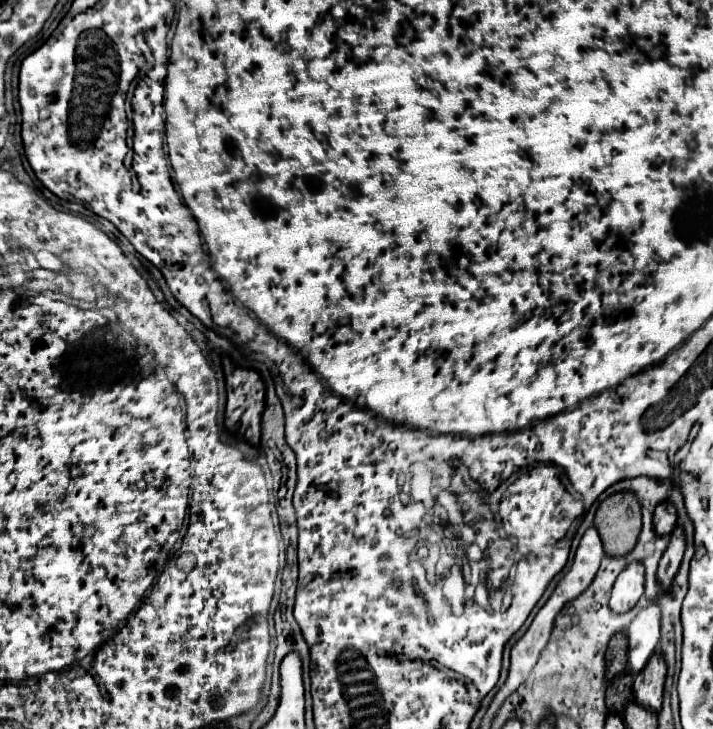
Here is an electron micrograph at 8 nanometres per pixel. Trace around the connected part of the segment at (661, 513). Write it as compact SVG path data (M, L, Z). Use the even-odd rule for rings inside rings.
M665 501L659 503L655 509L655 531L659 535L669 535L677 525L677 511L673 507L673 503Z

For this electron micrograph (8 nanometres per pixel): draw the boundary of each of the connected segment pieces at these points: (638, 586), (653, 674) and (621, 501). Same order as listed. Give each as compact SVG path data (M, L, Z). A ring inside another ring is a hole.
M641 561L629 563L617 577L613 591L611 591L611 603L609 607L615 613L625 613L633 609L643 595L643 585L645 585L645 567Z
M655 651L655 655L651 655L651 659L647 661L647 667L639 675L635 675L635 683L633 683L635 701L651 711L659 711L663 701L665 673L667 673L665 659L661 651Z
M619 491L609 495L595 513L595 527L607 555L627 555L641 531L641 505L635 493Z

